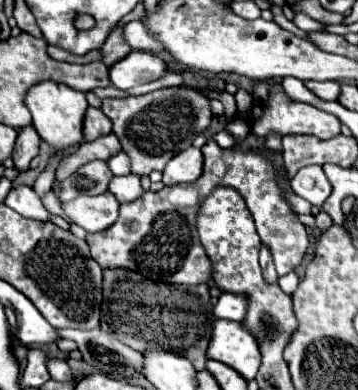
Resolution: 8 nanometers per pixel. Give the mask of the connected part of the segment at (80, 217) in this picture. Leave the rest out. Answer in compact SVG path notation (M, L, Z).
M111 192L99 194L99 196L85 196L81 194L73 202L61 204L65 214L85 228L87 232L103 232L117 220L119 202Z

